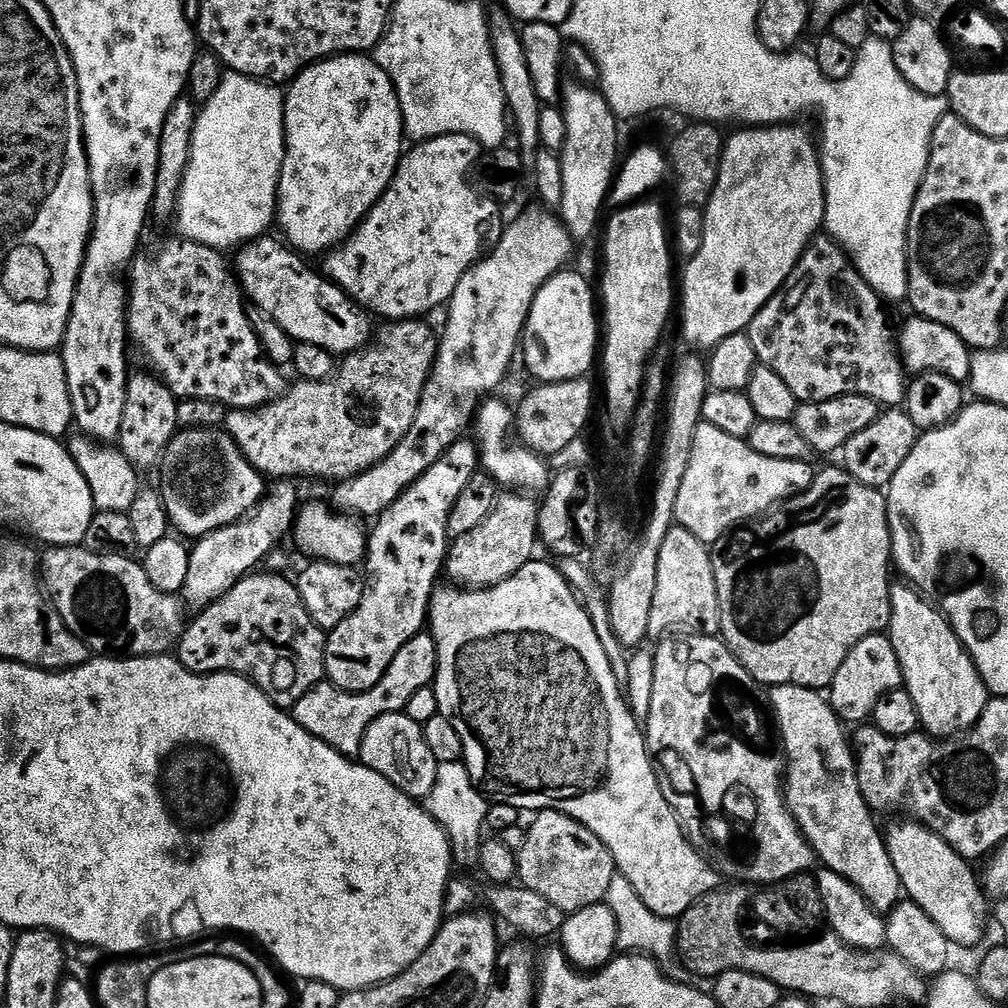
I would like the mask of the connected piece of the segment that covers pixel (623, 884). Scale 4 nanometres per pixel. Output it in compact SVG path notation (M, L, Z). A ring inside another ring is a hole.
M617 874L614 882L610 882L610 890L606 901L608 908L614 910L614 922L618 922L618 948L624 954L643 954L652 957L659 964L664 976L679 984L692 984L692 971L681 962L676 951L676 920L667 920L665 916L654 914L642 898L638 898L638 890L626 882L626 878Z

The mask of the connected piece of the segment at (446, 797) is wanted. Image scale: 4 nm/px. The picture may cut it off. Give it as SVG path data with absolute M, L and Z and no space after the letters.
M446 762L436 765L434 790L430 790L426 801L430 818L442 826L452 847L452 858L457 865L475 869L480 862L480 846L486 839L489 801L476 787L463 763Z

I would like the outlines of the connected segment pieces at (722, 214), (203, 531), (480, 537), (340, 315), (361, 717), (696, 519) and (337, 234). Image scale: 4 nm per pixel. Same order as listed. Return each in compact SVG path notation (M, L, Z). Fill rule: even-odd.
M799 123L777 124L770 128L741 127L731 137L724 141L724 153L720 159L720 173L718 182L714 186L714 194L708 199L704 214L704 237L698 254L694 254L688 261L688 269L684 272L684 336L696 348L711 350L722 342L722 338L730 338L730 334L738 334L747 329L750 321L760 313L762 306L788 280L794 266L802 258L811 241L815 240L821 229L824 228L824 211L826 210L826 194L824 193L824 171L820 165L820 153L814 143L814 136Z
M186 428L177 431L176 437L188 440L188 484L186 496L180 500L180 504L186 506L166 506L166 510L169 525L181 537L199 538L214 530L222 530L222 526L238 522L264 499L265 477L240 452L227 431L220 428Z
M528 494L501 495L500 501L490 514L490 518L486 518L486 522L482 522L482 526L470 530L470 534L462 534L462 538L451 541L446 561L446 576L452 579L449 581L453 585L465 590L493 588L506 582L514 574L518 574L518 570L522 570L522 566L526 566L532 561L537 555L536 544L538 548L540 535L540 504L532 500L535 499Z
M272 239L254 240L235 253L235 267L245 297L255 307L270 314L270 318L274 318L274 322L278 322L278 326L282 326L293 341L313 344L340 358L365 347L374 336L369 313L327 276L317 269L316 273L304 261L307 259L303 255L297 254L279 239Z
M432 635L415 636L410 638L410 642L406 642L406 646L402 646L402 650L398 650L398 654L394 654L394 662L390 662L386 674L370 690L343 692L331 682L321 682L313 686L306 694L302 694L302 698L298 698L296 703L291 705L290 715L293 720L298 722L298 726L302 726L302 730L306 730L314 738L326 742L326 746L330 746L338 754L349 758L359 757L362 738L369 726L380 716L385 716L387 712L403 712L410 702L410 698L414 698L414 694L418 694L418 690L429 687L435 681L439 661L438 650Z
M701 422L698 430L694 430L694 446L690 450L690 466L686 469L686 478L678 494L676 507L676 524L690 530L694 538L698 538L709 546L715 544L729 530L746 520L757 519L769 510L775 509L781 502L804 492L812 484L813 465L806 460L779 460L766 458L753 450L747 440L730 438L730 434L718 430L718 426L710 426Z
M345 54L343 56L330 56L327 60L319 60L316 64L305 68L295 80L287 85L284 98L284 165L280 175L280 189L276 195L276 218L278 228L284 231L285 237L283 236L283 239L300 254L309 254L308 252L327 254L333 248L343 244L364 221L368 211L382 198L385 190L391 186L396 167L400 165L400 157L405 148L404 119L396 91L390 82L390 78L378 67L375 59L364 54Z

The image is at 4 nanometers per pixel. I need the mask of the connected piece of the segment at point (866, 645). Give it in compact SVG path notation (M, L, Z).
M884 634L867 636L850 650L850 654L846 654L846 662L838 666L838 674L834 674L826 689L826 699L845 725L860 726L871 717L881 698L901 687L903 682L902 666L898 654L894 654L891 639Z

